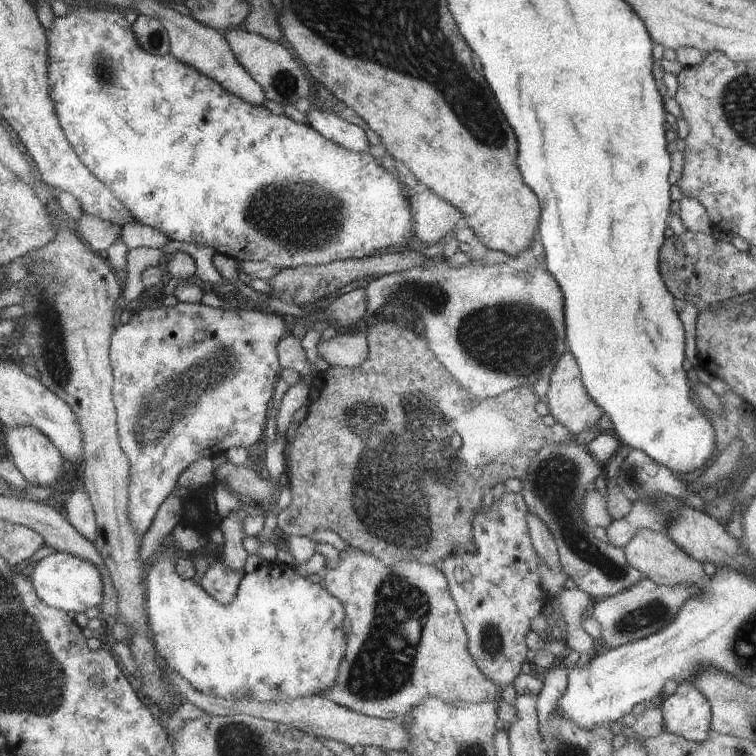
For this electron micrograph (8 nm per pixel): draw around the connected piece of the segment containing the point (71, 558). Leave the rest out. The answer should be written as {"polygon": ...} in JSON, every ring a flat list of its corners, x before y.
{"polygon":[[58,551,34,563,27,571,38,598,49,607,79,613,94,606,100,608,104,602,102,575,98,567,86,559]]}

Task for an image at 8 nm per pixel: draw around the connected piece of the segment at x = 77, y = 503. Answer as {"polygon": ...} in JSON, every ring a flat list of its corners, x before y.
{"polygon":[[82,486,73,487,66,502,67,521,90,542,97,533,95,512,89,499,89,494]]}

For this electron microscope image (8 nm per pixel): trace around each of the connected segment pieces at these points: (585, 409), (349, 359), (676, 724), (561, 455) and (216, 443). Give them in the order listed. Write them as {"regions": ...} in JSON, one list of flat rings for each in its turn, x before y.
{"regions":[[[568,350,558,359,549,378,550,386,544,399,551,414,558,424,566,427,572,434,580,434,584,430,594,428,604,413,601,406,594,402,588,394,581,379,581,370,574,355]],[[343,330,334,338,320,339,317,344,317,354,331,367,360,366,369,353,367,333,358,330]],[[679,681,677,691,662,702,663,732,693,743,710,738,712,709,706,697,690,682]],[[574,440,546,443,533,454,522,490,528,512,538,515,554,537,563,573,568,575,582,592,592,600,611,597,630,588,645,576,628,564,623,549,600,541,584,520,581,505,594,480,600,476,602,465,586,447]],[[178,303,174,307,142,309,123,325,116,325,111,334,109,359,113,368,113,401,117,412,117,427,122,450,126,453,130,465,129,519,141,536,150,528,155,514,164,499,174,490,182,471,195,460,202,457,216,457,226,453,233,446,250,447,262,438,265,424,273,401,273,393,283,368,277,355,277,344,284,337,286,324,281,315,253,310,249,306,239,309,222,309,202,303]]]}

